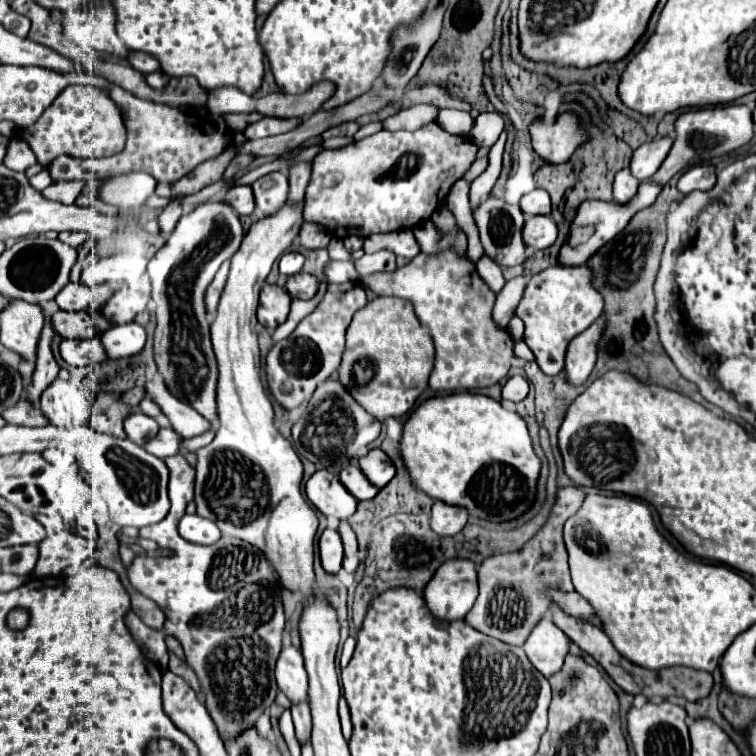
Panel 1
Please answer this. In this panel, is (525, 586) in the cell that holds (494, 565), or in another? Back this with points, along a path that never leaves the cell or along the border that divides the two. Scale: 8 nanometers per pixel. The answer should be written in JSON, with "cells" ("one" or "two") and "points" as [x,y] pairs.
{"cells":"one","points":[[506,577]]}

